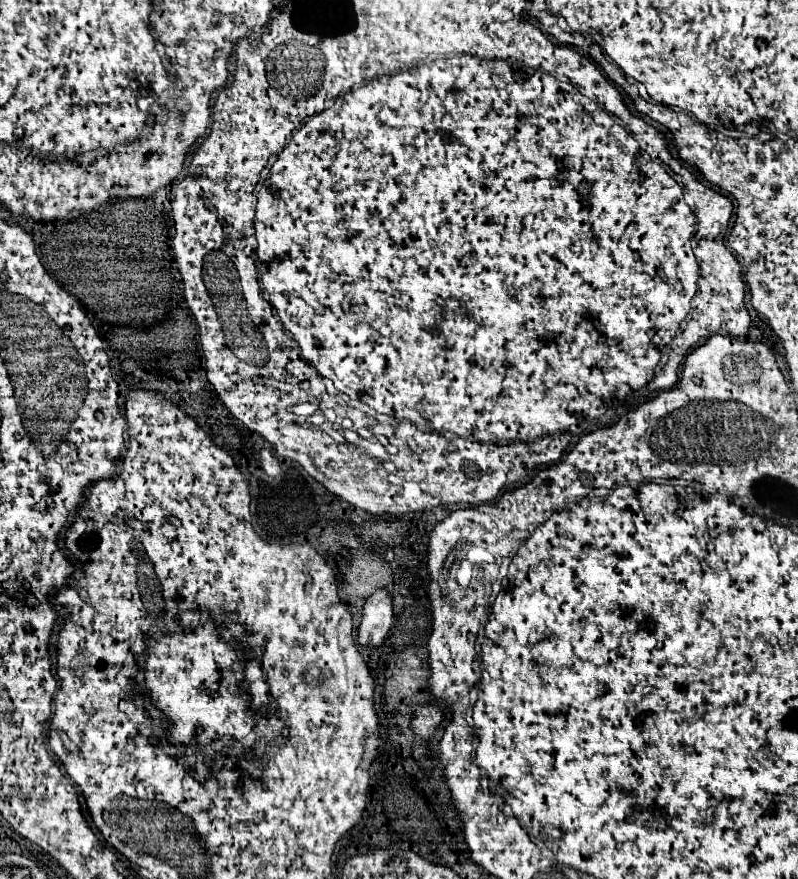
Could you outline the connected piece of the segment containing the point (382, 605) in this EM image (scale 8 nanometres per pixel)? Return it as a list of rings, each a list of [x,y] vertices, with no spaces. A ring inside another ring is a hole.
[[[377,589],[363,607],[359,625],[359,643],[365,647],[379,647],[393,627],[393,595],[385,589]]]

